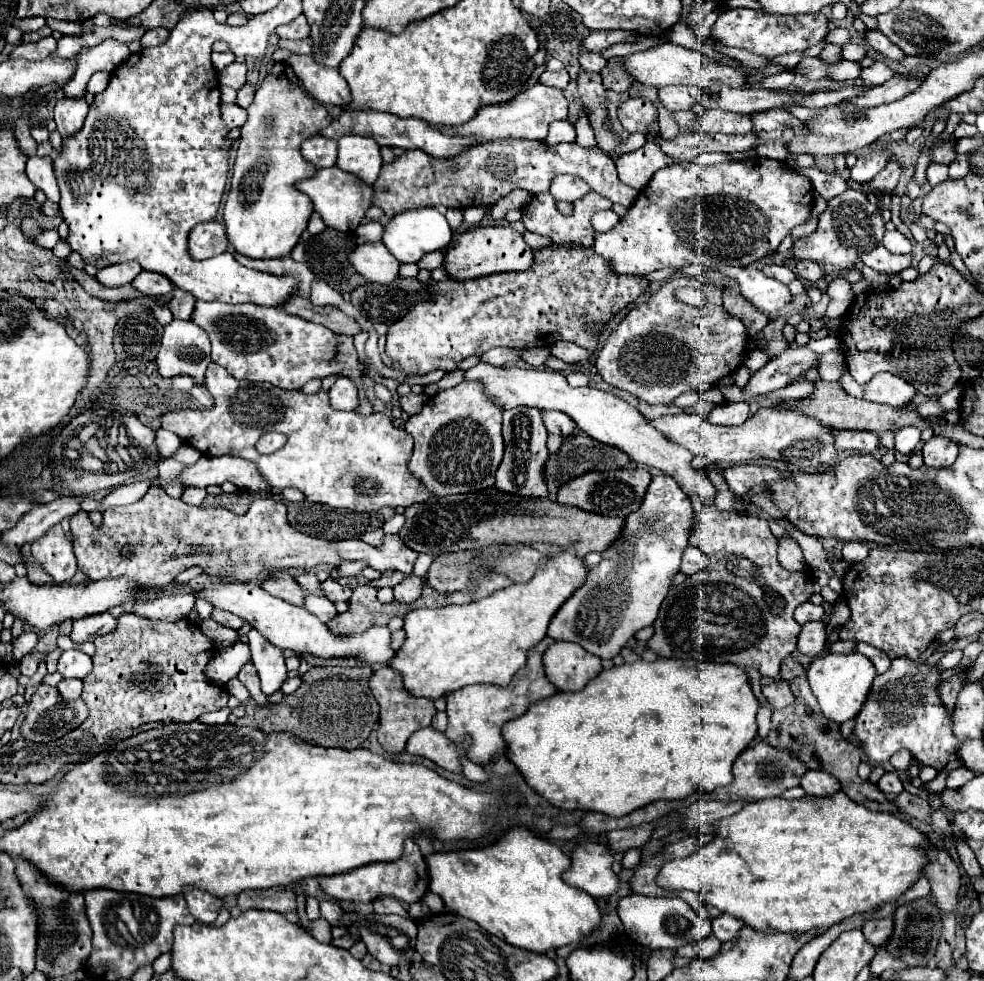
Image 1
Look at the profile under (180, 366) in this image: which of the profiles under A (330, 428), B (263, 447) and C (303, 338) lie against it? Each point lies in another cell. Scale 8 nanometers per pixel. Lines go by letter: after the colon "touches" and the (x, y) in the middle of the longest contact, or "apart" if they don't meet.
A: touches (205, 374)
B: apart
C: touches (207, 335)

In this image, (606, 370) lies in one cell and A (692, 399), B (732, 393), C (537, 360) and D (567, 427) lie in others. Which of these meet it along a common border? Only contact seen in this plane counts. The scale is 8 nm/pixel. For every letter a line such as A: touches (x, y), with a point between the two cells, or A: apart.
A: touches (683, 393)
B: touches (722, 378)
C: apart
D: apart

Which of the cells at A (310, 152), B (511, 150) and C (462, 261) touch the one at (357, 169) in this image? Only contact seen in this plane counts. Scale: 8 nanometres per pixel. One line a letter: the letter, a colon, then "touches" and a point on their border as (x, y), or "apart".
A: touches (337, 152)
B: touches (378, 174)
C: apart

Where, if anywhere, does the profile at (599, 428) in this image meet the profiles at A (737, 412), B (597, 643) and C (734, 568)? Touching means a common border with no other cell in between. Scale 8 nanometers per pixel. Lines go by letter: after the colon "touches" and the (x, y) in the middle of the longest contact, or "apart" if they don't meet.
A: apart
B: touches (677, 484)
C: touches (702, 501)

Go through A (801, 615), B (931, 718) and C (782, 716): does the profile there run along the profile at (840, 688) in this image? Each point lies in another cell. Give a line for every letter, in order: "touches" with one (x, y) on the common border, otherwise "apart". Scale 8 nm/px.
A: apart
B: touches (866, 697)
C: touches (818, 703)

